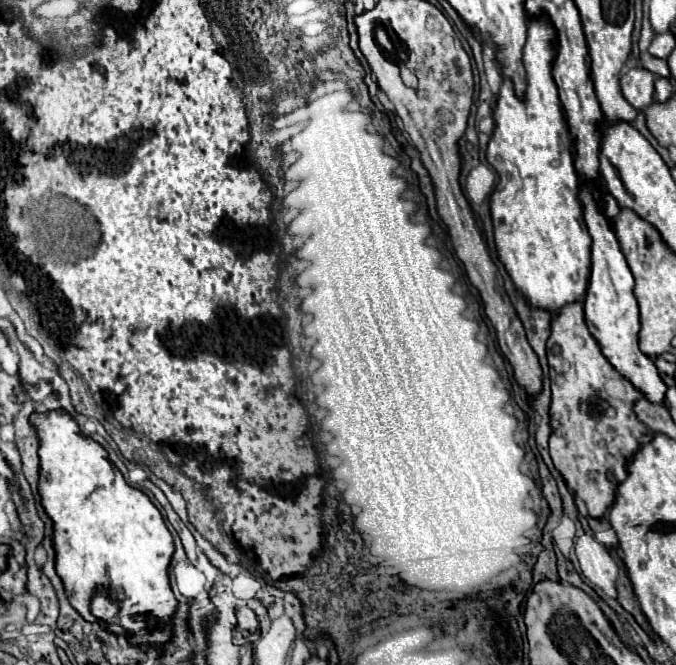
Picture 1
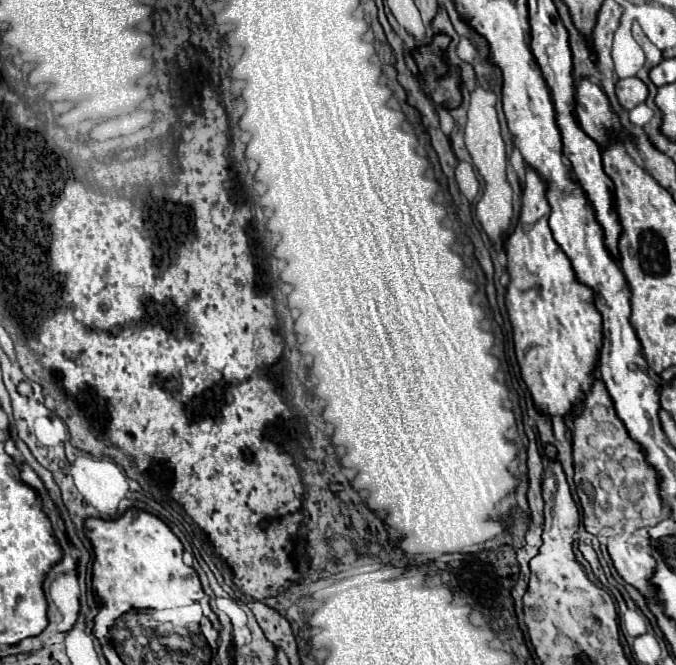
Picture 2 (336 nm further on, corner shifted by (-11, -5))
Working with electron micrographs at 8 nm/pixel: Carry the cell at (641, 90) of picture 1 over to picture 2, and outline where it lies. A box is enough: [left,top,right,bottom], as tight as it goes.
[615,78,647,110]

